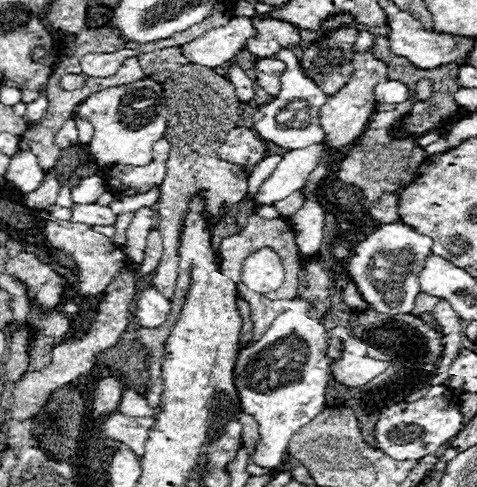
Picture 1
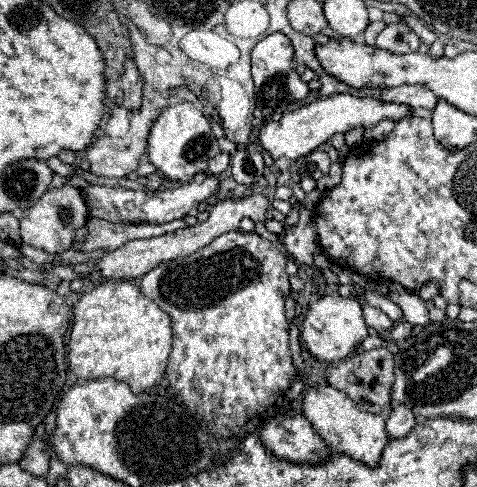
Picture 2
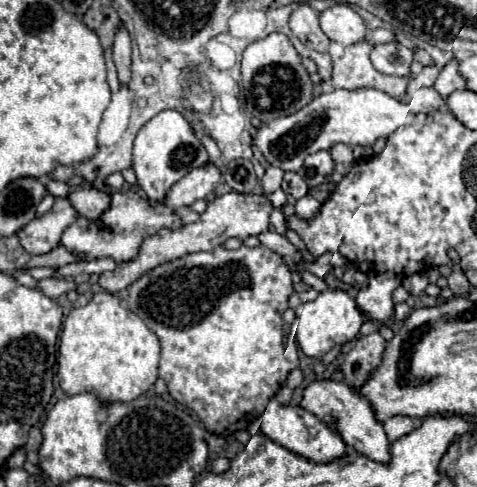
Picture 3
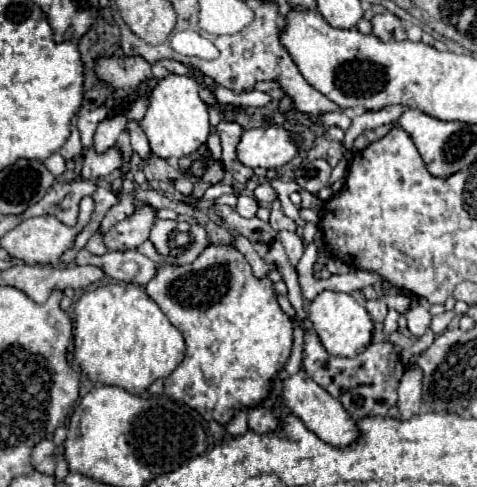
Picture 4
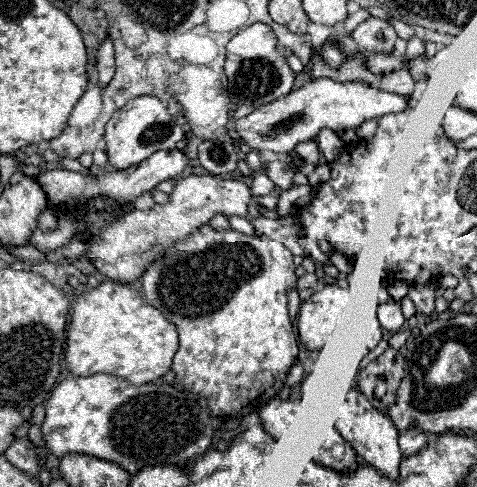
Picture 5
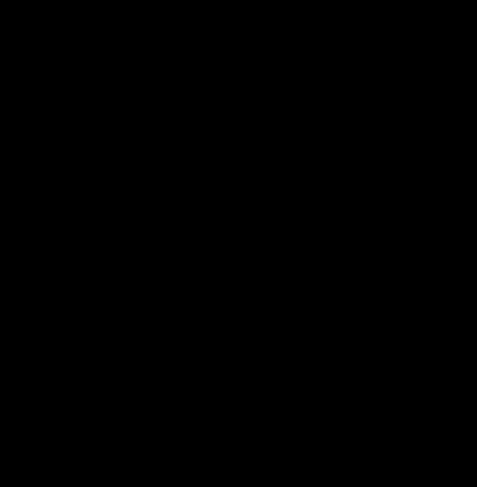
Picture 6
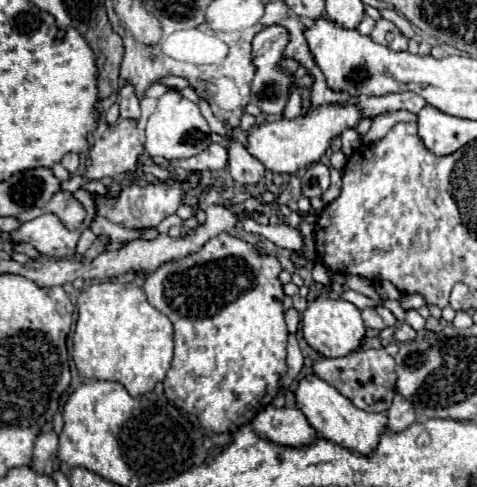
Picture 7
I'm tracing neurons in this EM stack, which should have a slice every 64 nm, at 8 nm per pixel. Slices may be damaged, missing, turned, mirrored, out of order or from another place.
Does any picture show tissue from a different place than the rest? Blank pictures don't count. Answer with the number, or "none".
1

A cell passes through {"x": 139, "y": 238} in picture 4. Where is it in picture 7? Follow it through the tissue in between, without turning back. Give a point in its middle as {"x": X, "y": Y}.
{"x": 137, "y": 206}

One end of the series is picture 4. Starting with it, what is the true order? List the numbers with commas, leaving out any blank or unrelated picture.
4, 7, 2, 5, 3

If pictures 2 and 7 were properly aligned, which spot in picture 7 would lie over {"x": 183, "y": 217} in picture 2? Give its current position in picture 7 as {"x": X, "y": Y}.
{"x": 181, "y": 209}

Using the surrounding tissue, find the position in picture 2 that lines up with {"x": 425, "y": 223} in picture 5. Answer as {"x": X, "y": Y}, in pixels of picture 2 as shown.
{"x": 423, "y": 218}

